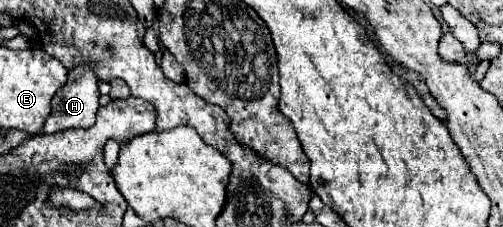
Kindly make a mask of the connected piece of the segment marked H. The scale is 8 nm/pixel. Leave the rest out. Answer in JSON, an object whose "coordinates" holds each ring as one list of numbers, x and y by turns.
{"coordinates":[[74,67,66,85,52,99,52,113,44,123,44,133,92,127,98,111,98,79,90,67]]}

